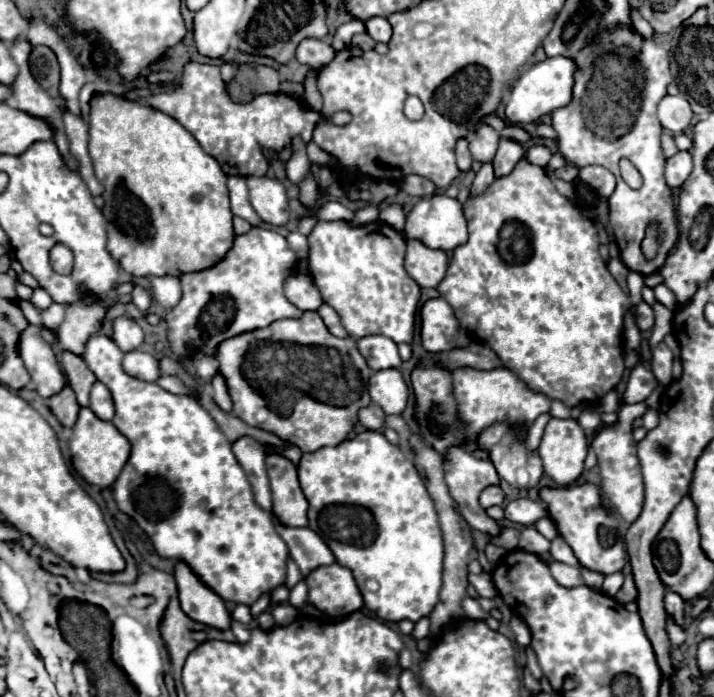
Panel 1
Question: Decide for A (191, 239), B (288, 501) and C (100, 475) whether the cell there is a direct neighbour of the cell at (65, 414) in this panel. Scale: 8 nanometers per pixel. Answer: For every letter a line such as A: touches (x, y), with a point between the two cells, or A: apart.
A: apart
B: apart
C: touches (77, 416)

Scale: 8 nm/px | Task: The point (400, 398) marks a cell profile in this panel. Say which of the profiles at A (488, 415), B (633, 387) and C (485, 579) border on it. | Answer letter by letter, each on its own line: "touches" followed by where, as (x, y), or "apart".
A: apart
B: apart
C: apart

